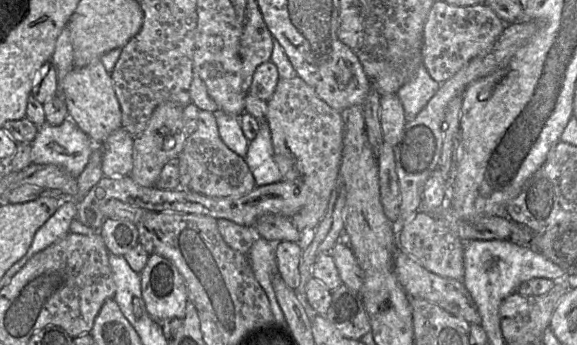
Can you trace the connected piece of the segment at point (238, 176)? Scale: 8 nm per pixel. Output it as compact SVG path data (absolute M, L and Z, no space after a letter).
M200 110L198 127L193 134L187 136L184 149L178 158L179 163L181 160L186 163L186 172L190 176L188 189L193 192L212 198L239 198L250 193L256 187L254 176L246 159L233 152L222 141L214 112Z

